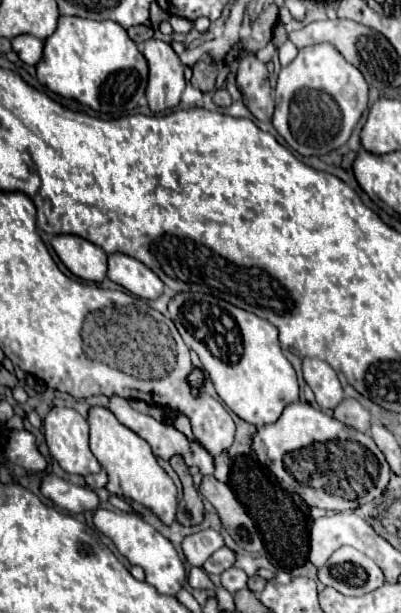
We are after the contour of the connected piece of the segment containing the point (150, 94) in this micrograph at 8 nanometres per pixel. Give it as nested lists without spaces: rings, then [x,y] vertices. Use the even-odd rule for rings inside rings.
[[[149,39],[143,45],[143,55],[149,63],[147,101],[153,113],[179,105],[185,89],[185,65],[179,61],[169,43]]]

